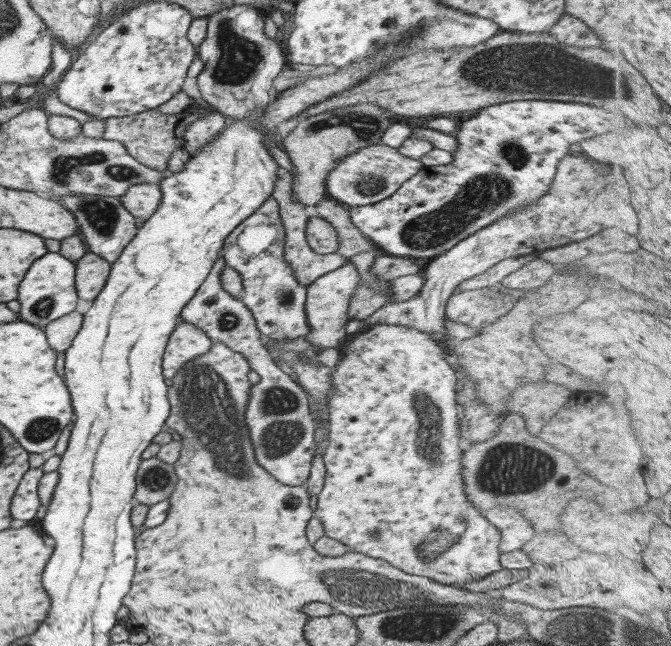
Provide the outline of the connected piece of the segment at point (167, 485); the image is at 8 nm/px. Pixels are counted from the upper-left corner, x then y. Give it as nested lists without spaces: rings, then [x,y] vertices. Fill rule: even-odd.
[[[157,456],[142,460],[136,474],[135,503],[152,506],[168,499],[174,492],[178,479],[174,465]]]

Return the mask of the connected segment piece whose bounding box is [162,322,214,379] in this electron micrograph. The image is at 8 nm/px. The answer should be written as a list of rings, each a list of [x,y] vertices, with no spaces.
[[[180,322],[170,335],[163,355],[164,378],[174,378],[182,366],[207,354],[213,342],[206,332],[189,323]]]

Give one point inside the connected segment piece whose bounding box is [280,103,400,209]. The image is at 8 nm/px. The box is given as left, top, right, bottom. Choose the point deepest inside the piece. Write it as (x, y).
(315, 146)

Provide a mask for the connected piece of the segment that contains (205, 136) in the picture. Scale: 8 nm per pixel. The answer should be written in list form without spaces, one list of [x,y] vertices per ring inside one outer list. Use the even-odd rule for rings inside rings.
[[[216,110],[204,113],[196,121],[192,121],[184,131],[184,140],[186,140],[189,154],[194,155],[196,151],[200,151],[206,143],[210,143],[210,139],[218,131],[222,131],[224,128],[226,128],[226,118]]]

